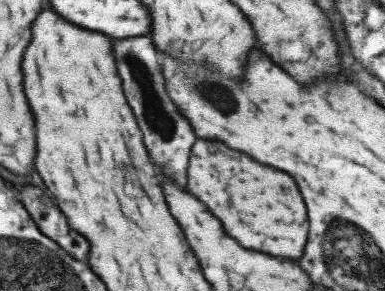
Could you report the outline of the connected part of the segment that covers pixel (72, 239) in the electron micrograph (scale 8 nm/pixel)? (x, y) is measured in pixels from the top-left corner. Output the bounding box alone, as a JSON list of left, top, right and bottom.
[20,188,88,260]

